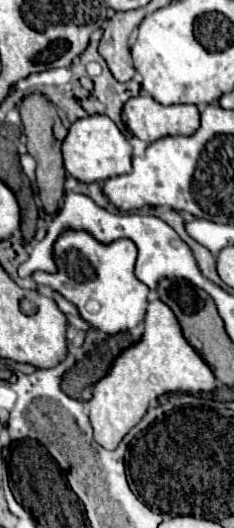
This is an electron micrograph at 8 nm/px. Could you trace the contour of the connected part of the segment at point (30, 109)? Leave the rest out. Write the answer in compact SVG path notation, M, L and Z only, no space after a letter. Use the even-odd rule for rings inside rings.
M38 92L30 94L22 100L20 116L22 116L22 122L24 122L24 134L28 138L28 142L26 142L28 154L36 160L36 182L38 182L38 188L40 188L42 206L48 214L54 214L60 206L62 196L64 196L66 170L64 170L64 164L62 164L60 146L62 146L62 140L66 138L68 130L62 126L62 120L58 118L58 112L52 106L52 102L44 94L38 94Z

